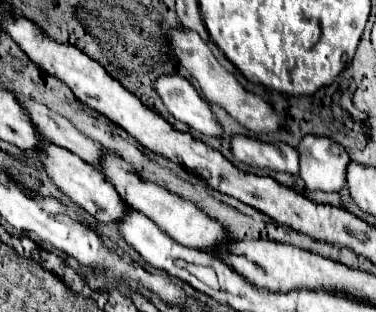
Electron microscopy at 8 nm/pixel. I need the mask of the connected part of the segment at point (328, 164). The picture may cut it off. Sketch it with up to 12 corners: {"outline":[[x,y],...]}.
{"outline":[[324,136],[298,146],[308,190],[338,192],[348,152]]}

